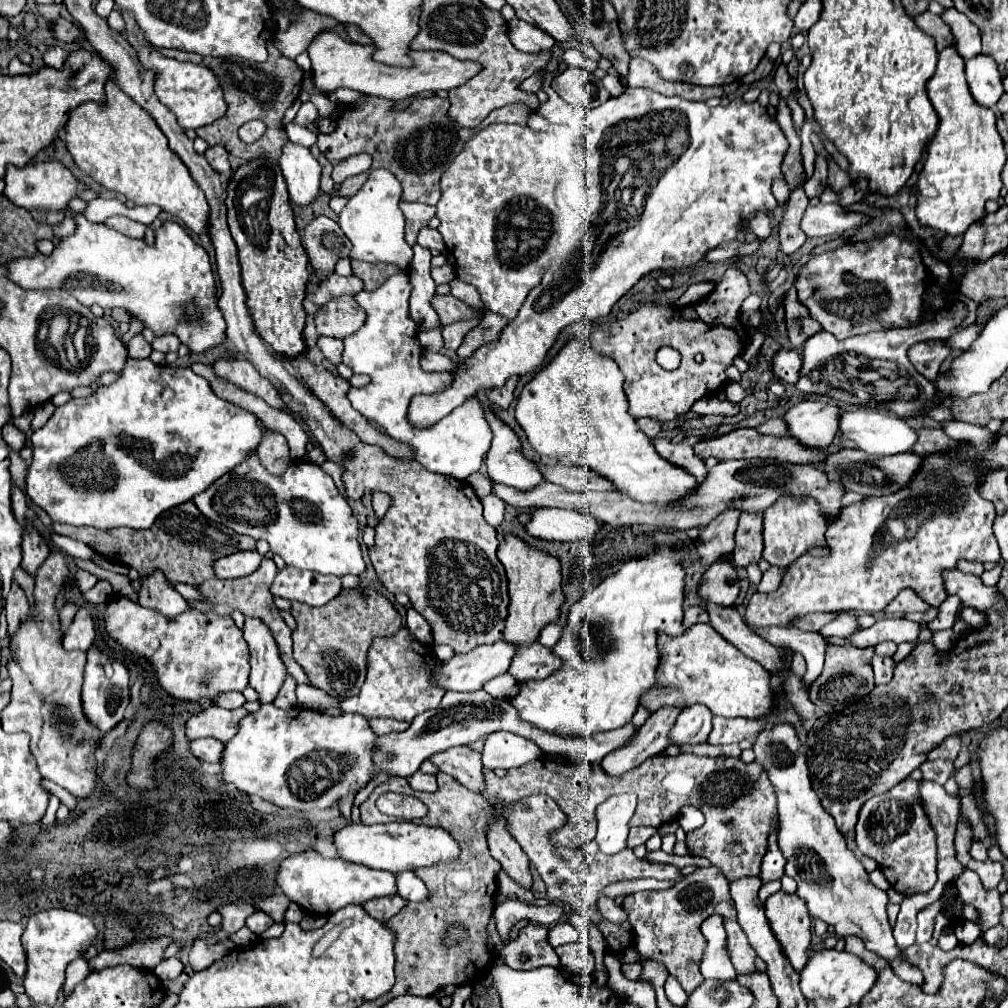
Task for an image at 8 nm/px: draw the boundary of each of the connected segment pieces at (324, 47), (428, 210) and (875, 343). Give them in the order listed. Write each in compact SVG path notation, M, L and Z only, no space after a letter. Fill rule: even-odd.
M320 31L308 45L308 55L312 61L312 75L314 83L324 93L334 93L336 89L356 89L366 95L376 95L392 101L416 97L426 91L448 91L480 71L478 63L472 61L458 61L448 53L442 51L410 51L414 65L412 67L390 67L378 63L374 59L374 51L378 47L348 43L334 31Z
M402 201L400 209L402 209L404 219L406 219L406 241L410 245L414 245L418 231L428 223L428 219L434 217L436 207L422 205L422 203L406 203L406 201Z
M964 295L954 297L934 319L934 323L920 323L918 327L888 329L878 333L856 335L838 341L832 333L820 331L802 345L802 369L794 387L804 395L828 395L842 405L858 405L892 411L898 417L922 415L934 421L952 419L950 409L942 403L930 403L936 399L936 387L932 381L922 377L914 365L910 365L906 351L910 345L928 339L948 339L958 329L976 321L976 303ZM896 401L914 401L914 405L894 405Z

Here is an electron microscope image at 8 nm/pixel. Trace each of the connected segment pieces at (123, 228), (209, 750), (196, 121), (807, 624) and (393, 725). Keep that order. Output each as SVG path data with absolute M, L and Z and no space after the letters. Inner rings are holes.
M110 217L110 219L104 221L104 225L124 233L126 237L134 237L134 239L142 239L144 237L144 229L146 229L146 225L136 223L132 219L128 219L128 217Z
M198 739L190 743L192 753L208 763L220 763L224 755L224 743L218 739Z
M123 11L121 13L125 21L127 40L137 50L142 67L154 71L156 97L176 115L178 125L182 129L198 129L198 127L214 123L218 117L222 117L222 113L226 111L226 103L222 99L222 89L220 89L214 73L210 73L210 69L206 69L202 65L180 63L176 59L162 57L160 53L156 53L156 50L144 37L144 33L140 31L134 16Z
M814 613L814 615L806 617L806 621L802 621L802 625L798 625L798 629L802 629L802 631L820 631L832 619L836 619L834 613Z
M374 719L374 721L370 721L370 725L376 731L376 735L390 735L394 731L404 731L410 727L404 721L390 721L390 719Z

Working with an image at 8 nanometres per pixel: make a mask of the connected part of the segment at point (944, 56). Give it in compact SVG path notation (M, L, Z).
M946 47L938 55L938 67L926 83L928 97L940 117L940 127L928 145L928 157L918 175L920 183L936 189L934 197L918 195L916 217L922 225L958 235L968 225L984 217L984 203L998 199L1002 189L1002 167L1006 163L1004 141L996 129L996 113L982 107L970 93L964 77L964 59L954 47Z

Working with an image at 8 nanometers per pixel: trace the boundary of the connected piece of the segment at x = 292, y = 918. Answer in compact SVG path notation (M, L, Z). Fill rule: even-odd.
M290 903L290 907L286 909L286 915L284 915L284 921L286 923L300 923L304 917L304 911L298 903Z

